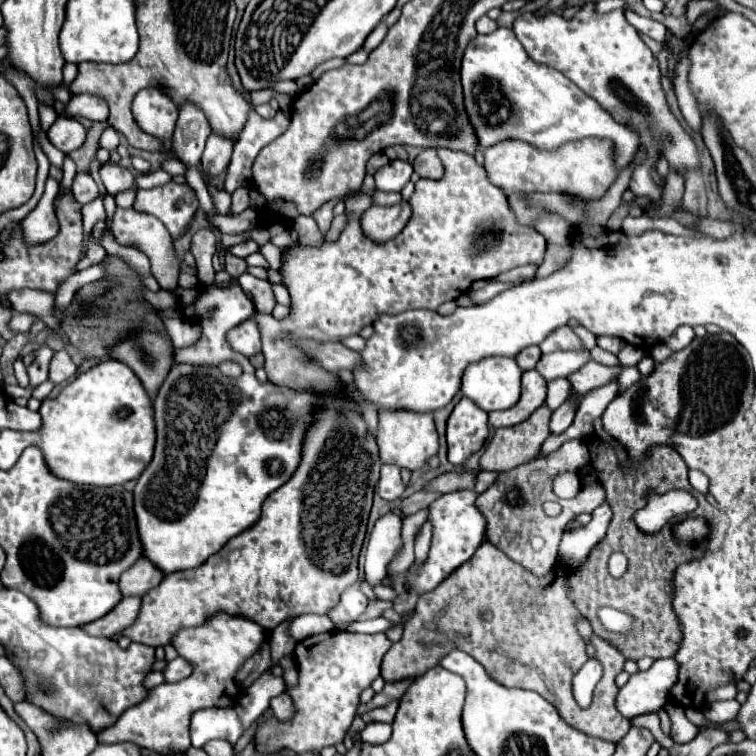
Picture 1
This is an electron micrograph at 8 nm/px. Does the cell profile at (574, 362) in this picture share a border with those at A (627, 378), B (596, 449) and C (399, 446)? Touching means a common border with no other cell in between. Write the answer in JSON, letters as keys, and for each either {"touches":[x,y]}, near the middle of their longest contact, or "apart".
{"A":"apart","B":"apart","C":"apart"}

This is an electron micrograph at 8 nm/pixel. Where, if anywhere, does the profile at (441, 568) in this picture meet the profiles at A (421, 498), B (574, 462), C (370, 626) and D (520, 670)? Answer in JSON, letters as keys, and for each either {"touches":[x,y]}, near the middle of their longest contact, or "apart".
{"A":{"touches":[435,500]},"B":{"touches":[483,514]},"C":"apart","D":{"touches":[454,570]}}

